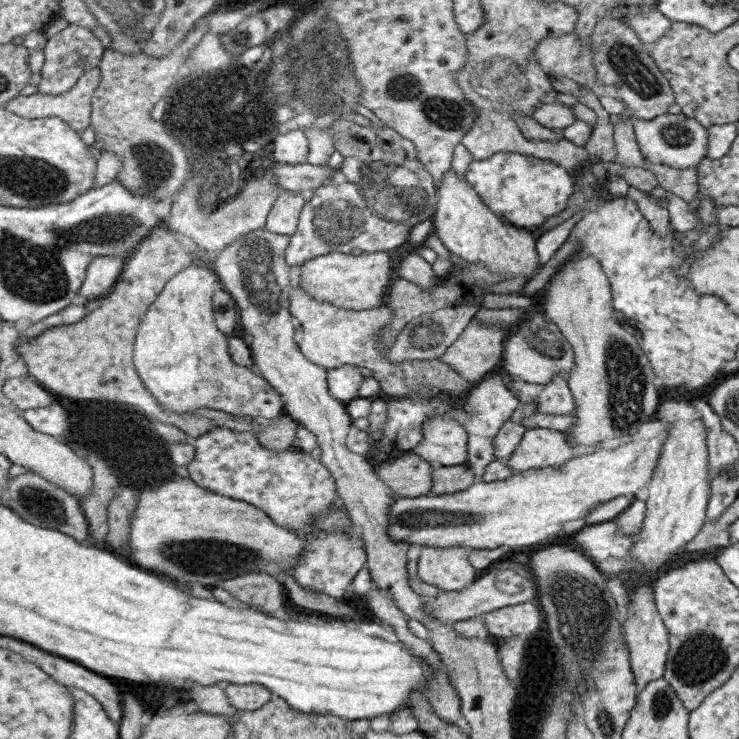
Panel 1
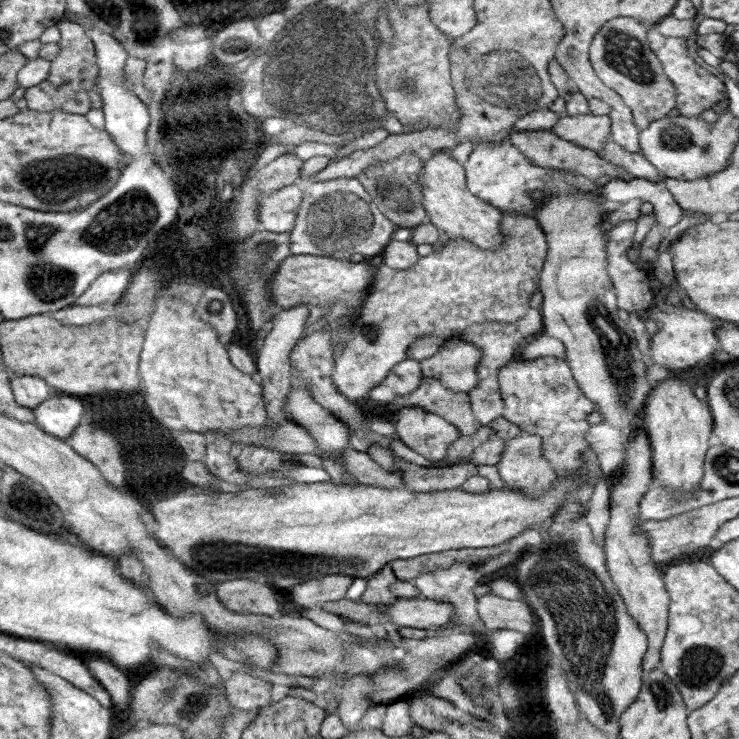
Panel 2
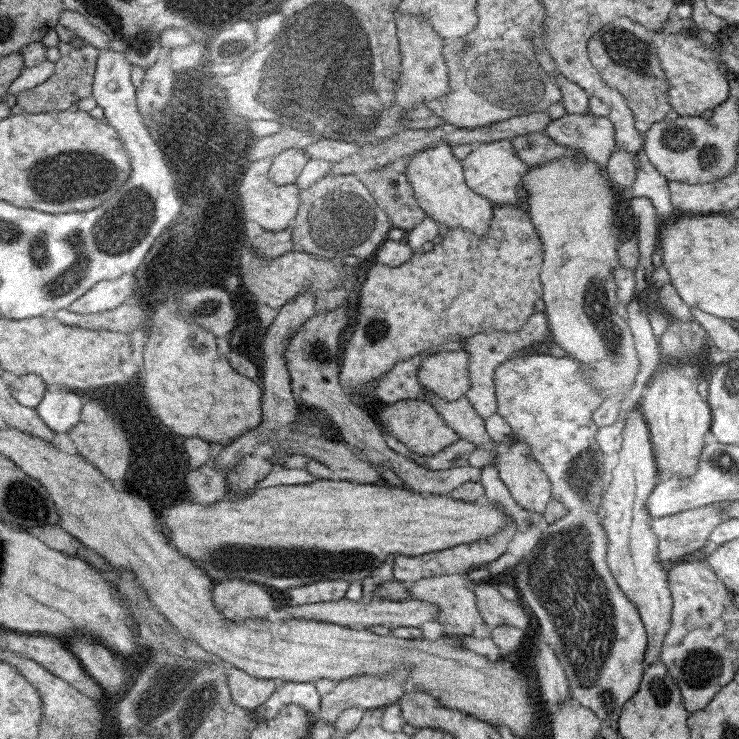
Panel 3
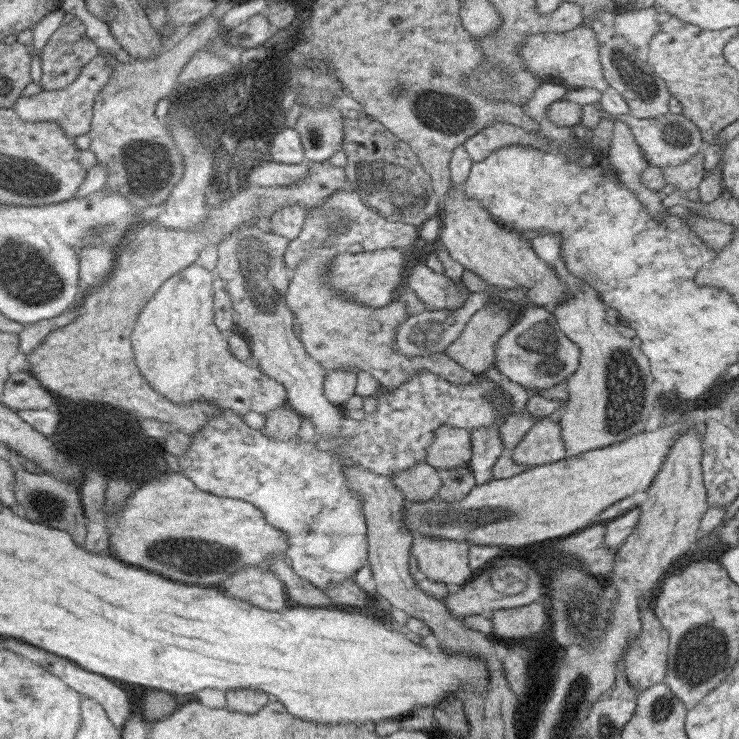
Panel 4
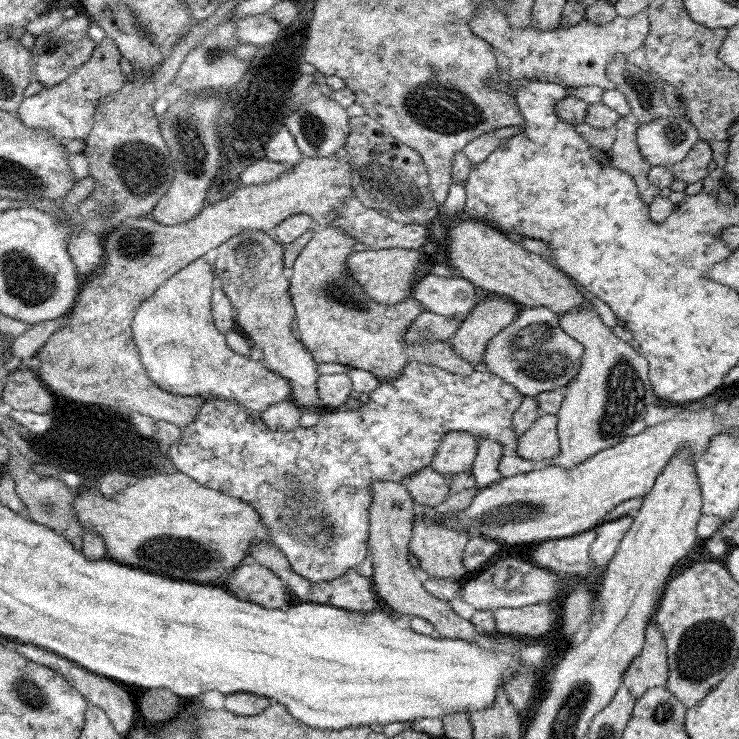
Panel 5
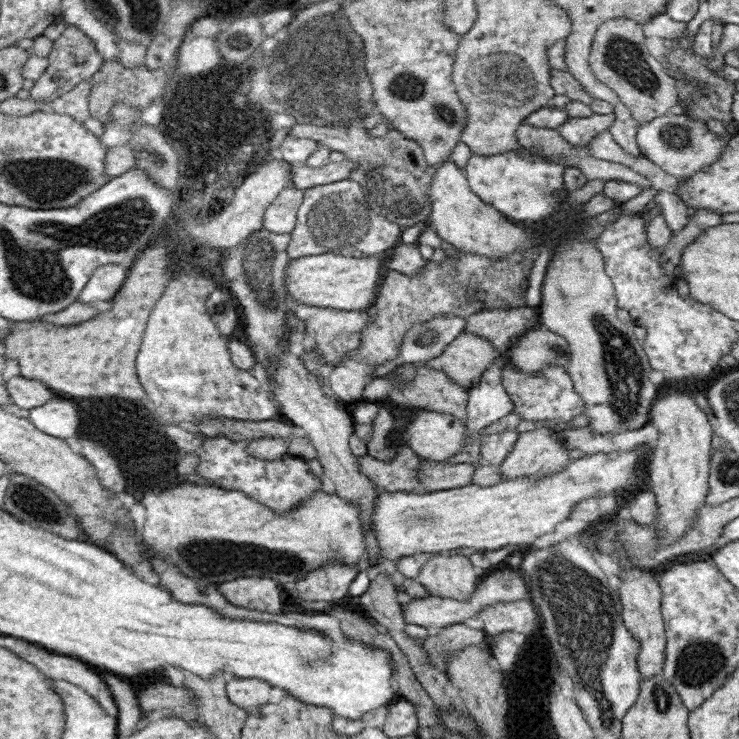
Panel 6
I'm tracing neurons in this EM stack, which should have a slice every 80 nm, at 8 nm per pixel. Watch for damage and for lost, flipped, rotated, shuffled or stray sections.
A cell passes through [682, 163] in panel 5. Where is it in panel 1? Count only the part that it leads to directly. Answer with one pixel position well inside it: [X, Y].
[680, 182]

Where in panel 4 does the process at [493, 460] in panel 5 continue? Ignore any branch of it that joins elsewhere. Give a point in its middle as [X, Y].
[486, 446]

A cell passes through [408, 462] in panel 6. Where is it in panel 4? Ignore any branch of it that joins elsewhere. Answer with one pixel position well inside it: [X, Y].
[420, 483]

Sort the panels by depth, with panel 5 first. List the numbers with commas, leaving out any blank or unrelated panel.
5, 4, 1, 6, 2, 3

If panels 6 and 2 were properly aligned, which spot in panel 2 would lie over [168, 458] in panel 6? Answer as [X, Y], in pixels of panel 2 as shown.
[168, 458]

